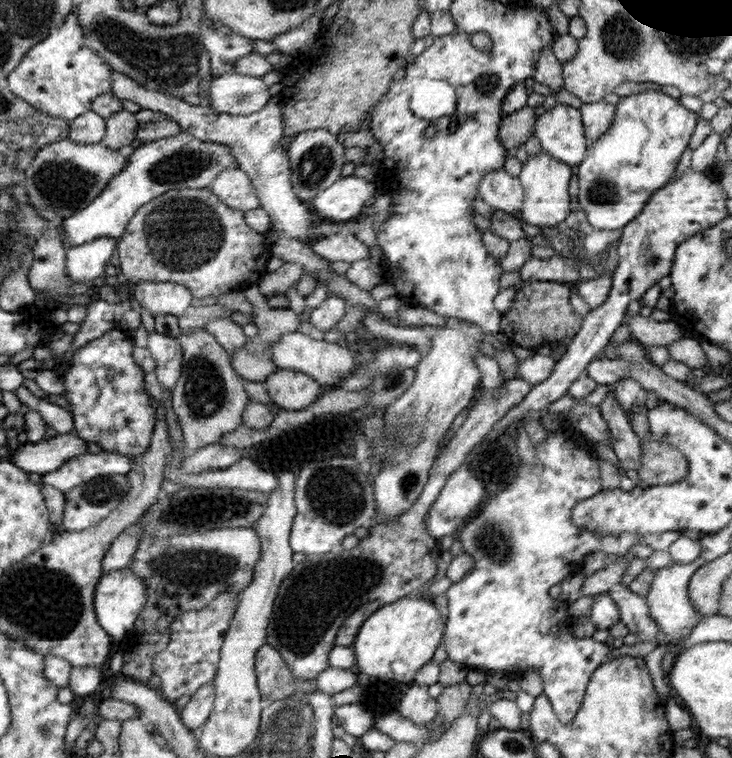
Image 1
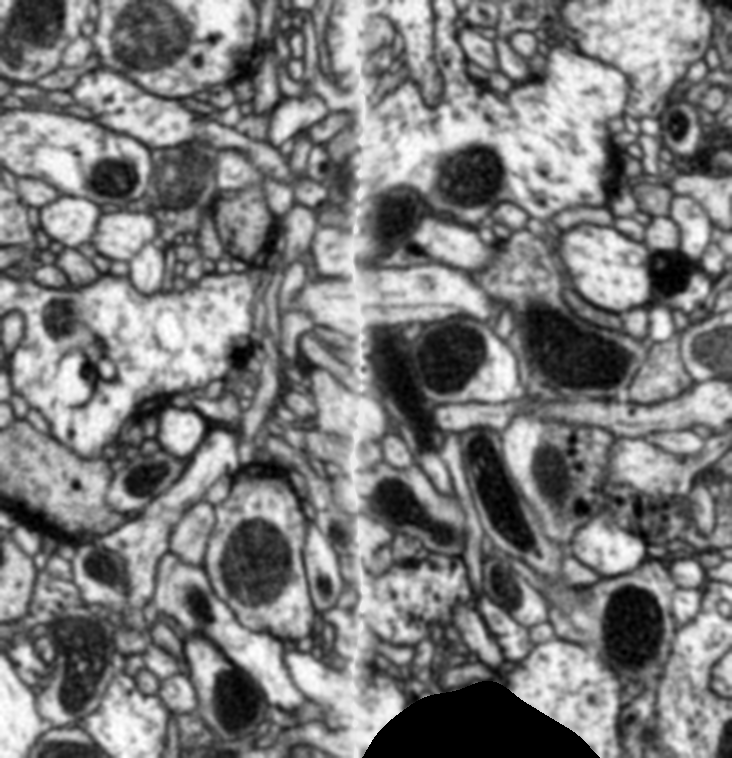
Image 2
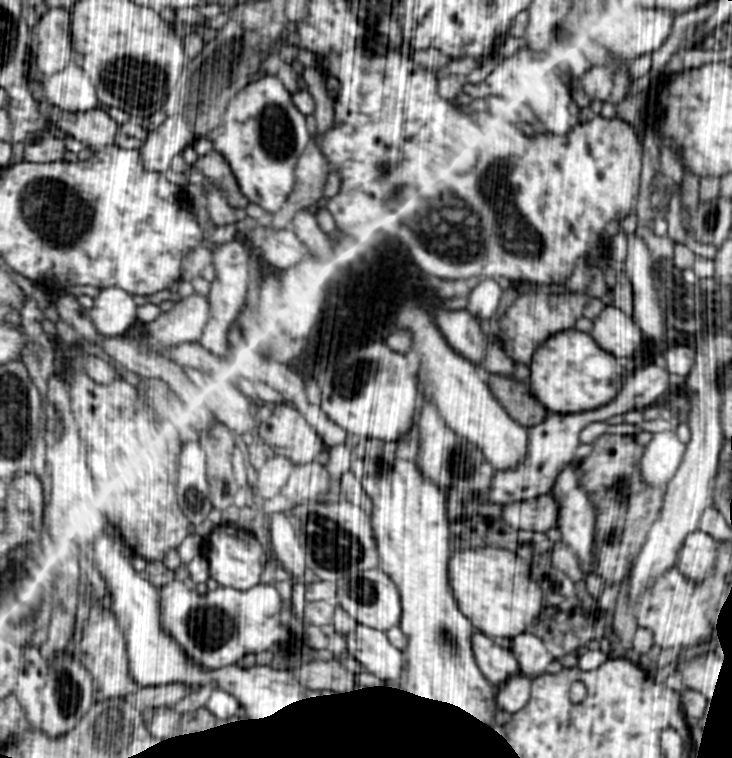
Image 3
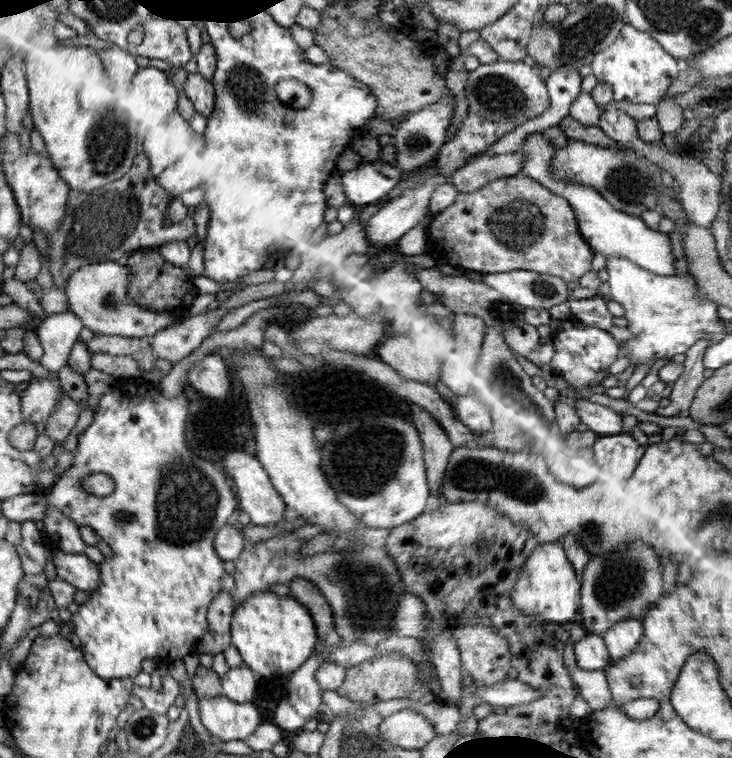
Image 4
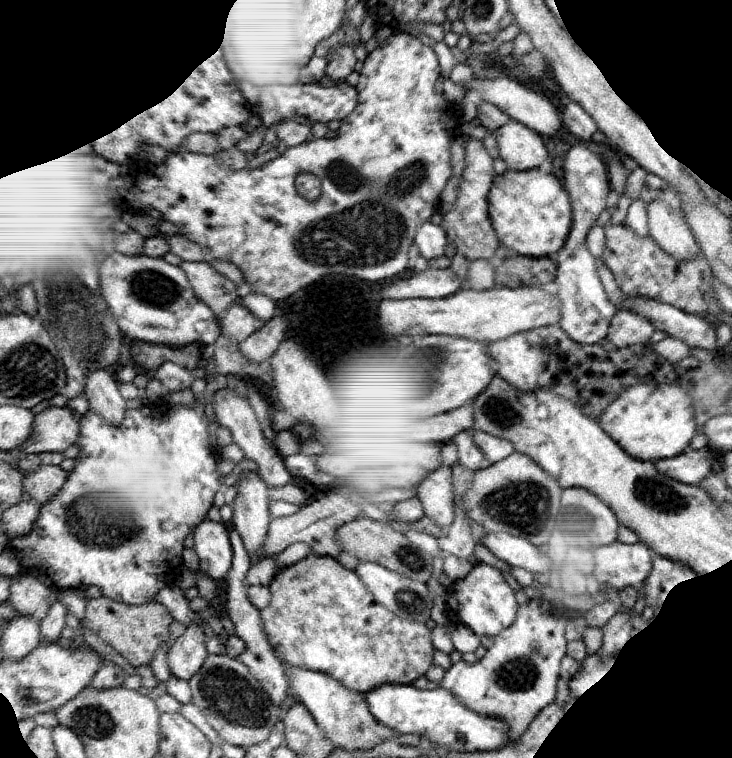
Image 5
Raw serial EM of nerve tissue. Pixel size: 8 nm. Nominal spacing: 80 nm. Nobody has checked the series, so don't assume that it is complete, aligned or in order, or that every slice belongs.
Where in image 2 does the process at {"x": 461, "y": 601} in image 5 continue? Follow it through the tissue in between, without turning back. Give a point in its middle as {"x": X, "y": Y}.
{"x": 401, "y": 606}

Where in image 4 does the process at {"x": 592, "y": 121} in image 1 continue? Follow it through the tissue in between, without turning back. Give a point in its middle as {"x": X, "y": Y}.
{"x": 120, "y": 66}

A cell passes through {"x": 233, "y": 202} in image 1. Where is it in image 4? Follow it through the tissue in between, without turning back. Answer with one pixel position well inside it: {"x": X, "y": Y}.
{"x": 475, "y": 173}

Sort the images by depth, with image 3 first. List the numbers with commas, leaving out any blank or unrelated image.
3, 5, 4, 2, 1

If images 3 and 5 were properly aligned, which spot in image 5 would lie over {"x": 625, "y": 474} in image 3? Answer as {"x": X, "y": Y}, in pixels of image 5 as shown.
{"x": 652, "y": 254}

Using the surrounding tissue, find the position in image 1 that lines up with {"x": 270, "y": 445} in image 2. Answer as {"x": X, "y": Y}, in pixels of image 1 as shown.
{"x": 284, "y": 275}

